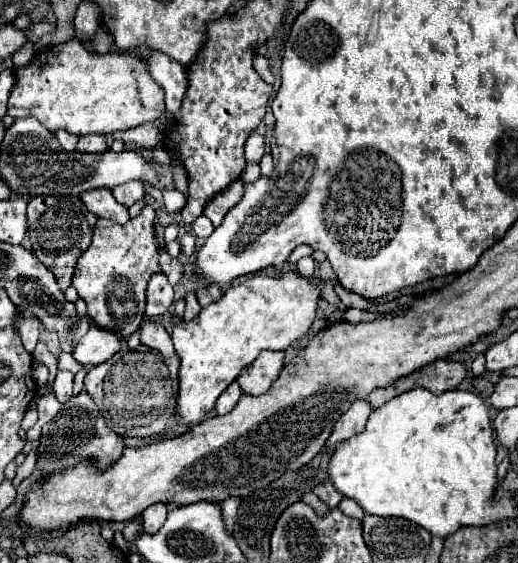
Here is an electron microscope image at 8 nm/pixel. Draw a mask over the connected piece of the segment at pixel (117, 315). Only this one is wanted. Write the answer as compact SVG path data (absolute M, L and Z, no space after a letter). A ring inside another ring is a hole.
M145 204L139 216L127 224L99 218L93 230L93 242L77 260L73 288L87 304L87 318L101 328L121 332L125 340L139 328L145 318L145 288L159 268L159 244L155 238L155 210Z

